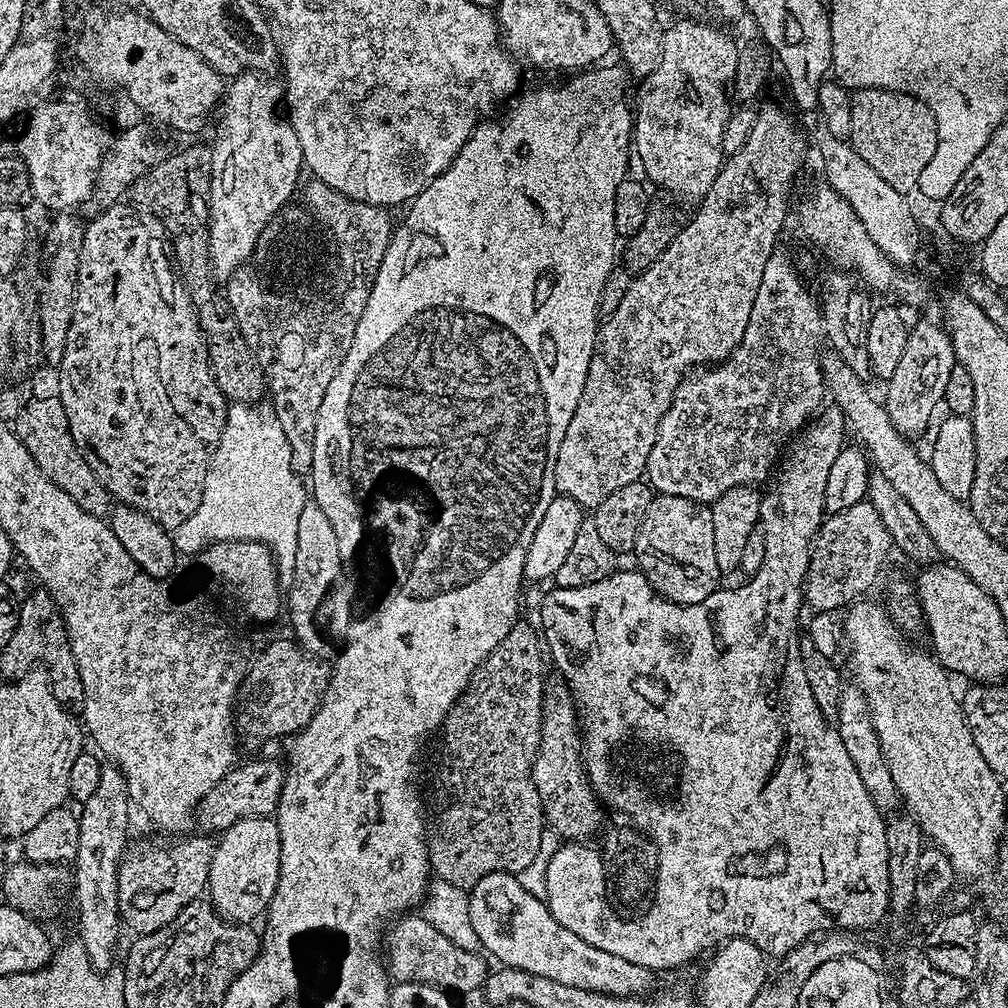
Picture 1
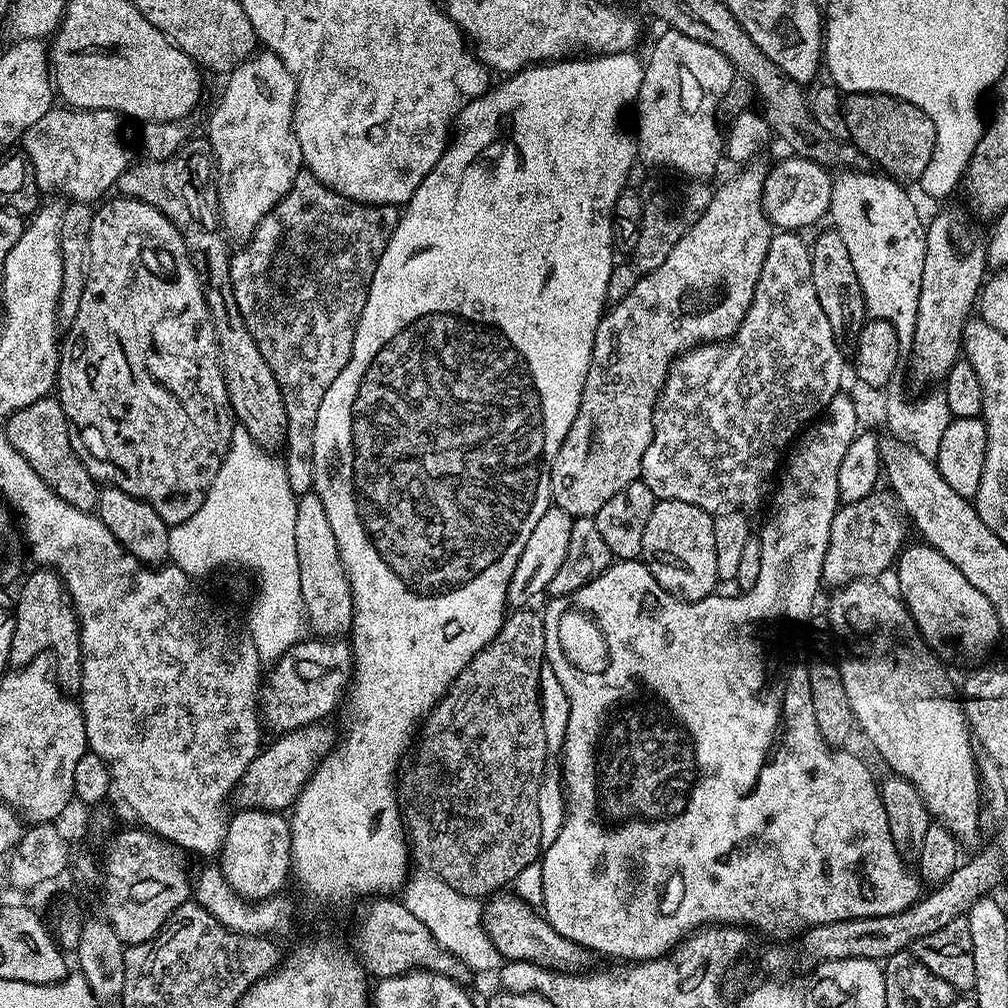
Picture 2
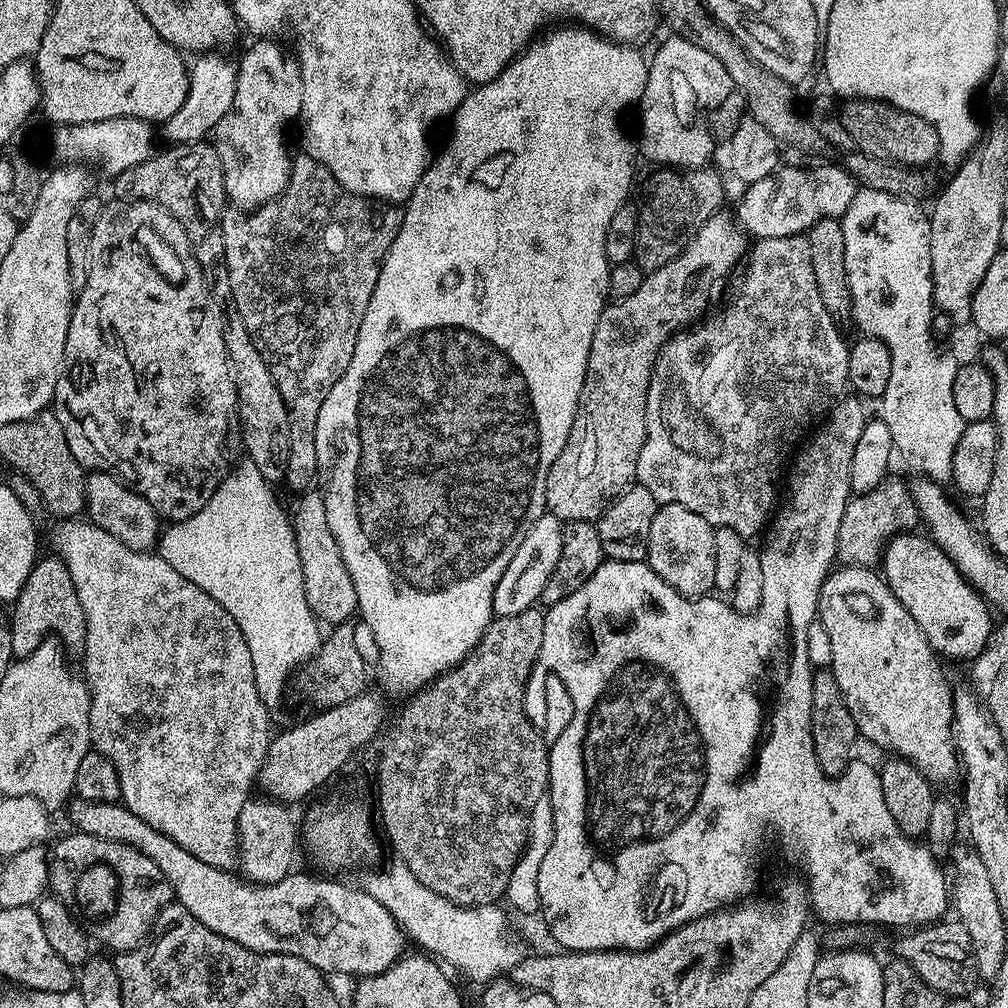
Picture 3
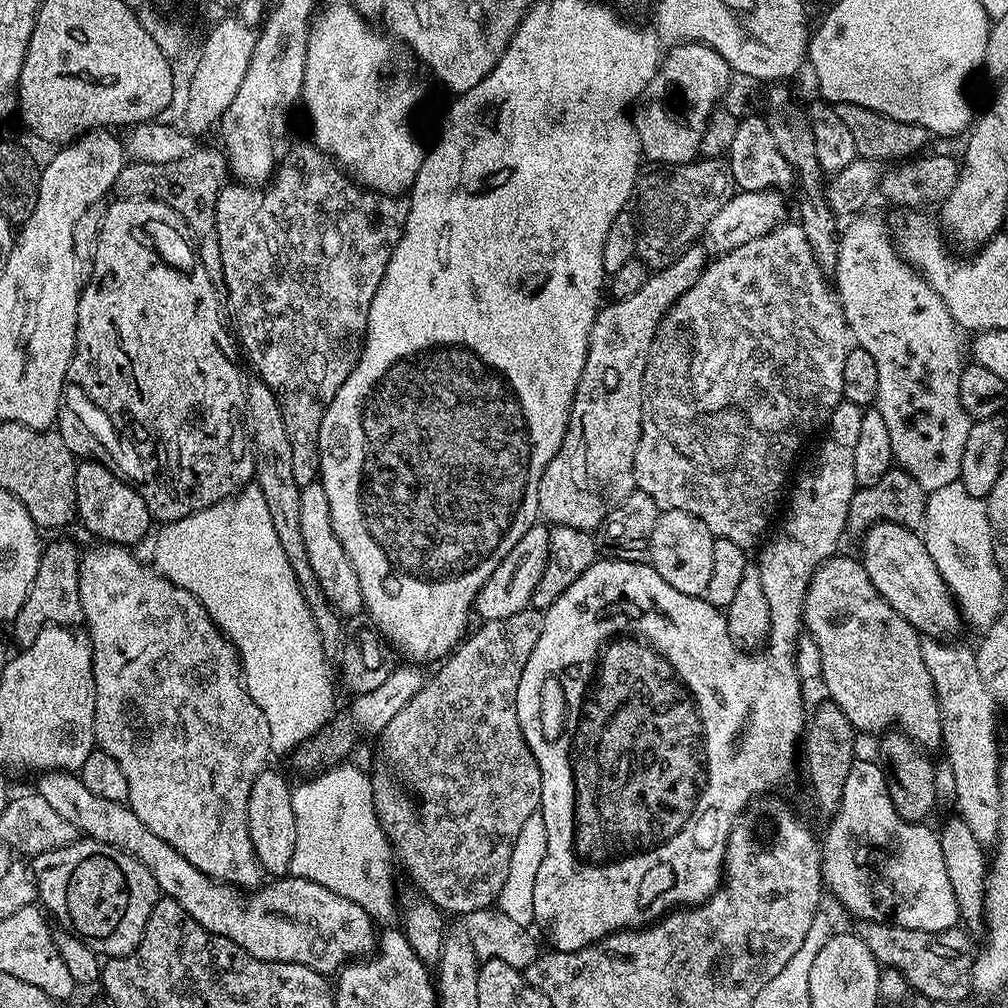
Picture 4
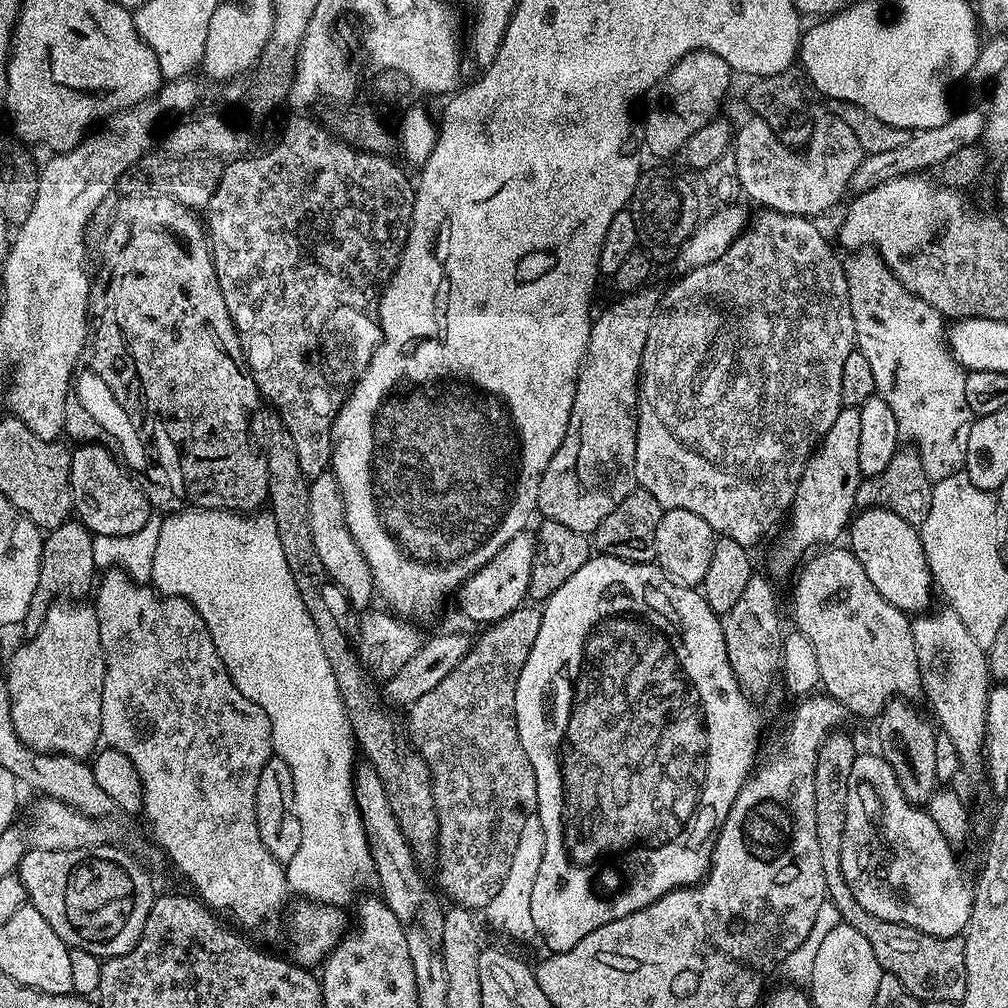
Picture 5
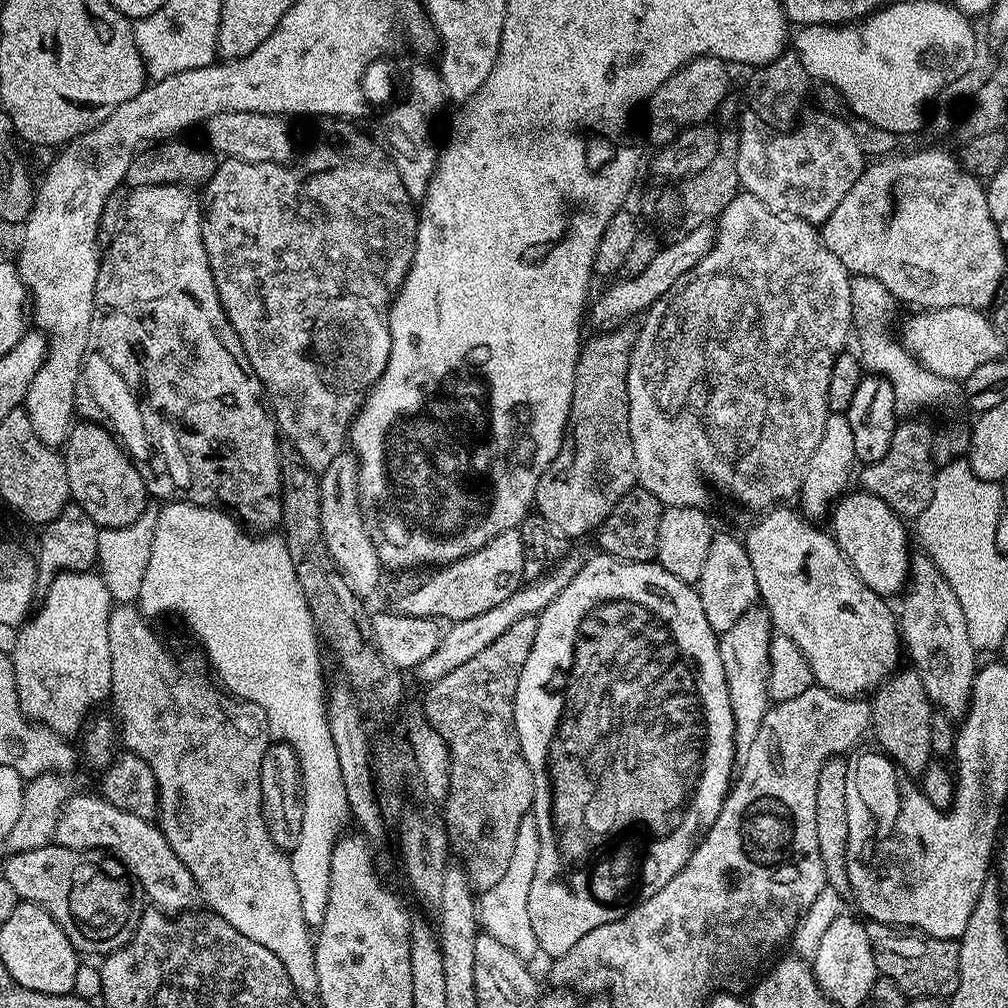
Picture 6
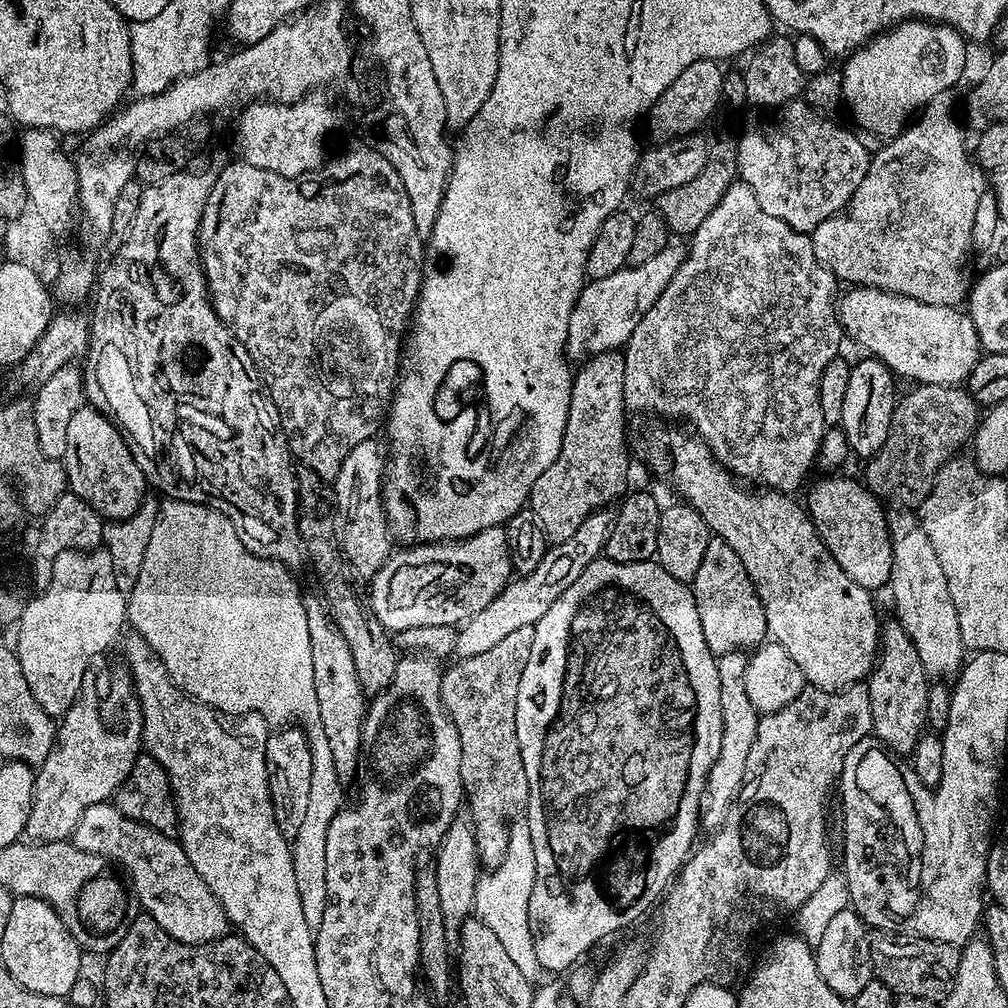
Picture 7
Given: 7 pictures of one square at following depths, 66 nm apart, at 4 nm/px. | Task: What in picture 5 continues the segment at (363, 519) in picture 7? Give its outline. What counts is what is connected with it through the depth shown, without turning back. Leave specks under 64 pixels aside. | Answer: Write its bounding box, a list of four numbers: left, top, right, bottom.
[308,471,374,609]

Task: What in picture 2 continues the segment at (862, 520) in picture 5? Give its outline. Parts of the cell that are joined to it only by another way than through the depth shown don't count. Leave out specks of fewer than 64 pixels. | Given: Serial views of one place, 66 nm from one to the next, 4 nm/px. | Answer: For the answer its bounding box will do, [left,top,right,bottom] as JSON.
[894,543,1002,662]

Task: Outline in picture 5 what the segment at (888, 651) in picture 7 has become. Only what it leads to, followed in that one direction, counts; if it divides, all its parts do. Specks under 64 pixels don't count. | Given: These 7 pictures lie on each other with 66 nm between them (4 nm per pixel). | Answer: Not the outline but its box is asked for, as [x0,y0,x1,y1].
[875,698,938,806]

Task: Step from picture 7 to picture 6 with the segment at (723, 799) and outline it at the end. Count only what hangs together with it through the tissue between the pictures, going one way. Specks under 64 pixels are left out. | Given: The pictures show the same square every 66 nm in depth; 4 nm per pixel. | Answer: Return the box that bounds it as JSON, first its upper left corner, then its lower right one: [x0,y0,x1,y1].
[718,607,774,754]

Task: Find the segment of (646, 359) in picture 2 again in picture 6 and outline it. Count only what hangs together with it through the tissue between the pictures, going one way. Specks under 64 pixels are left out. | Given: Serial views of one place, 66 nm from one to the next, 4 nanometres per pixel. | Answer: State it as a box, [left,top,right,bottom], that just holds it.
[534,326,637,538]

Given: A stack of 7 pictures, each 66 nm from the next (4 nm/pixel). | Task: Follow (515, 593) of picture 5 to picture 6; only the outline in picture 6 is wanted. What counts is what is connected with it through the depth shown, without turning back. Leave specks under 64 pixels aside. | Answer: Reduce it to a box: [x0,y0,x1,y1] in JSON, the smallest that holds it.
[395,528,526,622]

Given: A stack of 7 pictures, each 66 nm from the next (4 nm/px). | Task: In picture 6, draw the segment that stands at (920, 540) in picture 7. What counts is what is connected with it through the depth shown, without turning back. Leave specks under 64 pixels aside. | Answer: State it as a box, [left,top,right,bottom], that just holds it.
[898,554,978,718]

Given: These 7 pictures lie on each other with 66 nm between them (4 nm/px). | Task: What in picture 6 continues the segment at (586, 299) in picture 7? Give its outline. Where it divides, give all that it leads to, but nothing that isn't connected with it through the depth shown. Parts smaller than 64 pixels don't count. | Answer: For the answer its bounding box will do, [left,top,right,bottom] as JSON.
[590,223,713,330]

